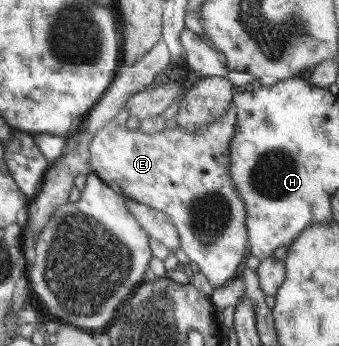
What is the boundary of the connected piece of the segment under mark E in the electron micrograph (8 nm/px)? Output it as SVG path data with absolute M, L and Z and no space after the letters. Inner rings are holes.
M231 103L221 117L205 123L197 129L177 127L162 130L157 134L144 134L140 130L128 130L125 125L116 124L115 120L107 123L90 140L90 161L92 172L101 176L111 188L122 195L144 203L148 207L166 212L181 236L181 248L200 268L210 284L216 289L230 283L239 275L244 266L248 234L245 226L246 210L237 184L232 178L231 144L236 132L237 107Z

